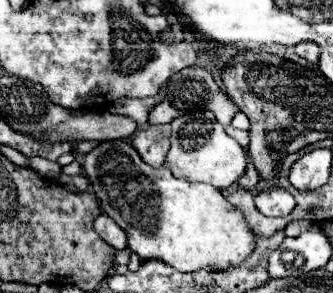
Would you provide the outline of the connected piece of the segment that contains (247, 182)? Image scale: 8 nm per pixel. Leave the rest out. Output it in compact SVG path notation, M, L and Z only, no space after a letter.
M247 152L247 170L245 170L245 174L239 178L239 184L241 184L243 188L247 188L247 190L253 190L253 188L257 186L257 182L259 182L259 172L255 170L255 166L253 166L253 162L251 162L251 158L249 158L249 152Z

